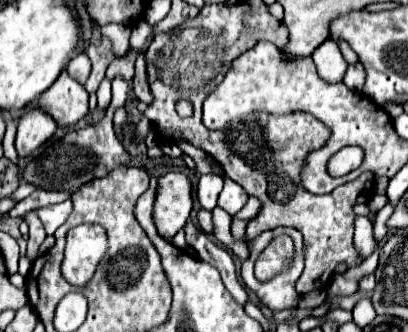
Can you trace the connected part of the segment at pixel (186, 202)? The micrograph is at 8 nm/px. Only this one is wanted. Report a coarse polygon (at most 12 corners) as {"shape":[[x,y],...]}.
{"shape":[[186,174],[158,178],[152,220],[172,242],[192,210]]}

